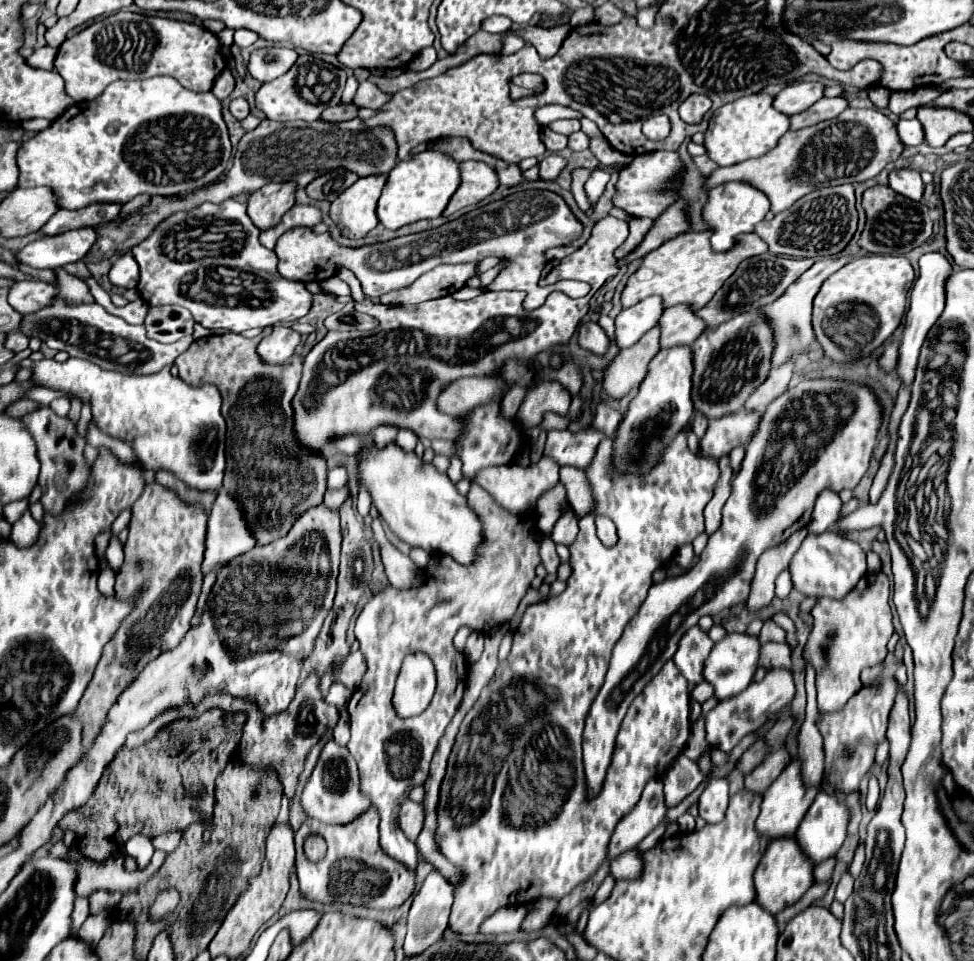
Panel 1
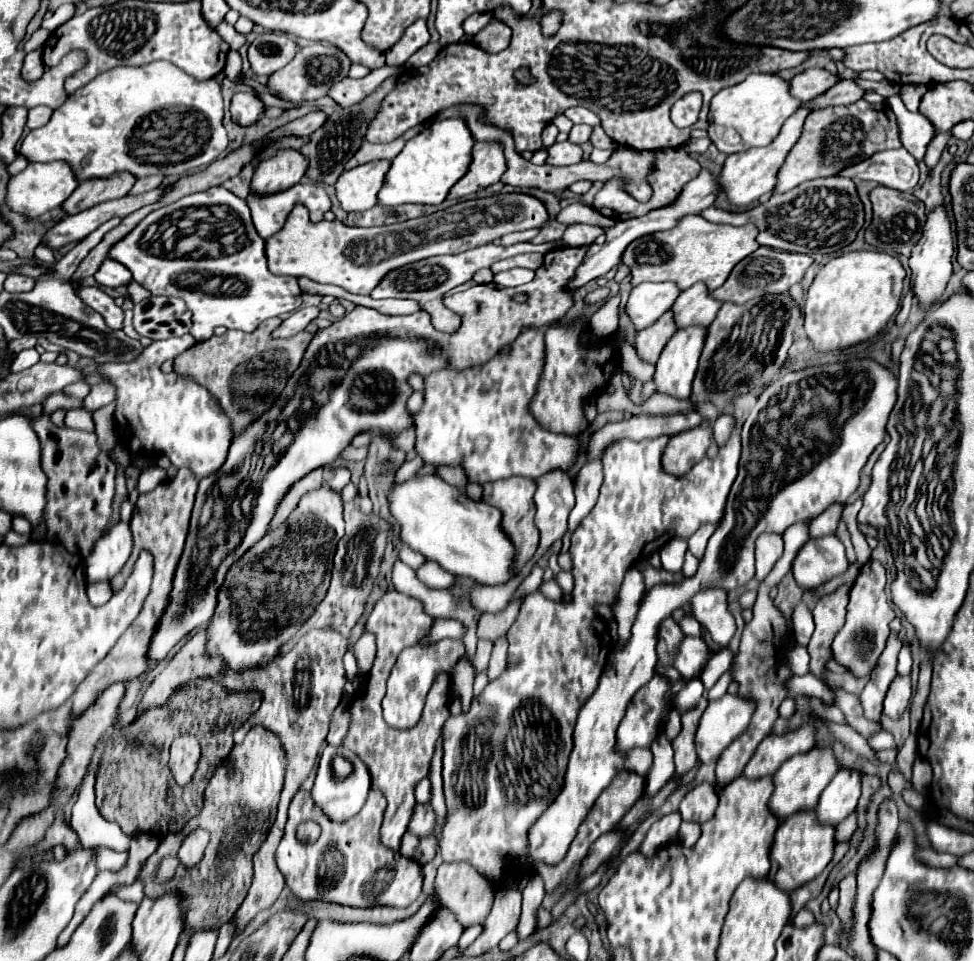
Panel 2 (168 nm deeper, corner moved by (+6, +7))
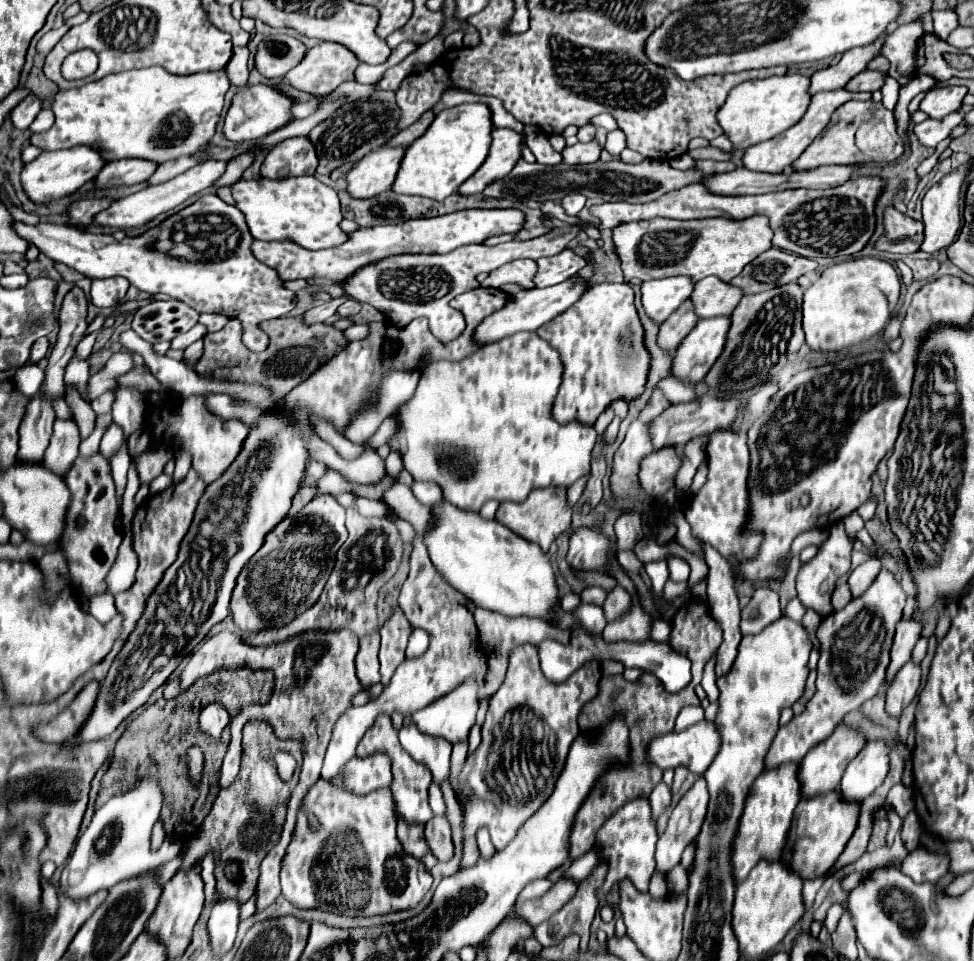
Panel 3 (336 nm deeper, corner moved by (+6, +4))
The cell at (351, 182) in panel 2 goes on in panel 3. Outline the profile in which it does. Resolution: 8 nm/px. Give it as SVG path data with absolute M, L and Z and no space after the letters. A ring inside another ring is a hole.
M379 148L363 156L345 176L349 196L365 200L391 188L403 152L405 148Z

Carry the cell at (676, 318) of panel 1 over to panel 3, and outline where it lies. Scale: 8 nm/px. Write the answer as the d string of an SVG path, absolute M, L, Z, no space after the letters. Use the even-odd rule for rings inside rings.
M707 276L695 284L689 300L693 302L695 314L699 318L715 318L715 316L731 316L741 296L743 294L739 288L725 284L715 276Z

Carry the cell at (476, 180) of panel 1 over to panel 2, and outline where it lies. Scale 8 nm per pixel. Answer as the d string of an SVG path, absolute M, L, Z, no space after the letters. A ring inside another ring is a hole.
M477 141L473 147L473 161L469 171L453 185L447 199L457 199L463 195L477 193L483 187L489 187L501 179L507 171L503 145L495 141Z

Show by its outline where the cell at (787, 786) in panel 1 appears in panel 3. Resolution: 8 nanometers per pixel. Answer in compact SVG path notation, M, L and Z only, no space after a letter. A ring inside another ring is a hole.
M843 724L837 726L835 732L827 740L823 740L815 748L811 748L811 752L807 752L807 756L799 762L797 778L799 778L799 784L801 784L801 796L803 798L819 796L819 792L831 792L831 788L837 788L847 764L859 754L859 750L863 746L865 746L863 734L859 734L857 730L851 730Z

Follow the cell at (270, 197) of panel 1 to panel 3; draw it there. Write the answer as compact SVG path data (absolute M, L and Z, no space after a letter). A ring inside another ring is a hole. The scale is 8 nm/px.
M307 136L289 138L277 144L261 164L261 176L281 180L289 176L313 174L317 168L317 154Z

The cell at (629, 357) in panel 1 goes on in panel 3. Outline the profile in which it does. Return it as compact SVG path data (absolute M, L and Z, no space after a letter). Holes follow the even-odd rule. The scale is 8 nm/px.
M685 300L661 326L657 334L657 344L665 352L673 352L679 342L693 330L697 324L697 316L693 312L693 306L689 300Z

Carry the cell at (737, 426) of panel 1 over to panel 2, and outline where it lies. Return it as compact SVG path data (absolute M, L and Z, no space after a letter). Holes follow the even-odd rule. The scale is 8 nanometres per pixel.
M699 425L695 429L669 437L667 447L663 449L663 471L675 477L687 473L705 457L707 447L711 445L711 437L713 431L709 425Z

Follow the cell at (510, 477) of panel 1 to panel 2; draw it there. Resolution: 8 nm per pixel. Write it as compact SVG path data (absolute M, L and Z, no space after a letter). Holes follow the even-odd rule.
M437 467L435 475L439 475L443 481L447 481L449 485L461 487L465 489L465 481L463 481L463 469L455 469L455 467Z

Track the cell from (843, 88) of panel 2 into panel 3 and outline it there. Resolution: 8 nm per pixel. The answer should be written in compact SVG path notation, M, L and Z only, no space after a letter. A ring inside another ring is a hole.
M861 72L859 76L851 78L849 84L845 86L849 92L875 92L883 86L883 78L885 74L881 72Z

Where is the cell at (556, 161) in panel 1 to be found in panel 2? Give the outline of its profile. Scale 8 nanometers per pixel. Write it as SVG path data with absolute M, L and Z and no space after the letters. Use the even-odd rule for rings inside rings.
M571 141L555 143L553 147L549 147L549 165L573 165L579 161L583 161L583 149Z

